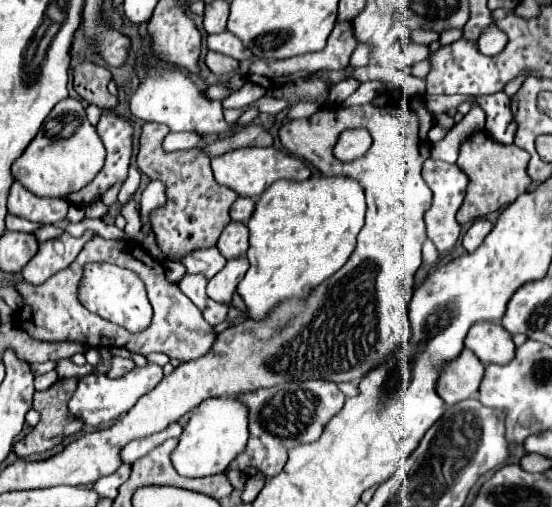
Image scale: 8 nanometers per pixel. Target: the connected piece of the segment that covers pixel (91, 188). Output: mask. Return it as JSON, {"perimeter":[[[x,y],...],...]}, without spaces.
{"perimeter":[[[105,111],[105,113],[101,115],[99,123],[97,123],[97,133],[99,133],[99,137],[101,137],[101,141],[103,141],[103,145],[105,145],[105,149],[107,149],[105,165],[103,165],[103,169],[99,171],[99,175],[97,175],[87,187],[83,187],[81,191],[71,193],[71,195],[67,195],[67,197],[61,197],[63,201],[67,201],[67,203],[71,203],[71,205],[89,207],[95,199],[99,199],[99,197],[101,197],[107,189],[111,189],[115,183],[123,183],[123,181],[127,179],[127,169],[129,169],[131,155],[133,155],[133,125],[131,125],[127,119],[123,119],[123,117],[115,115],[115,113]]]}

